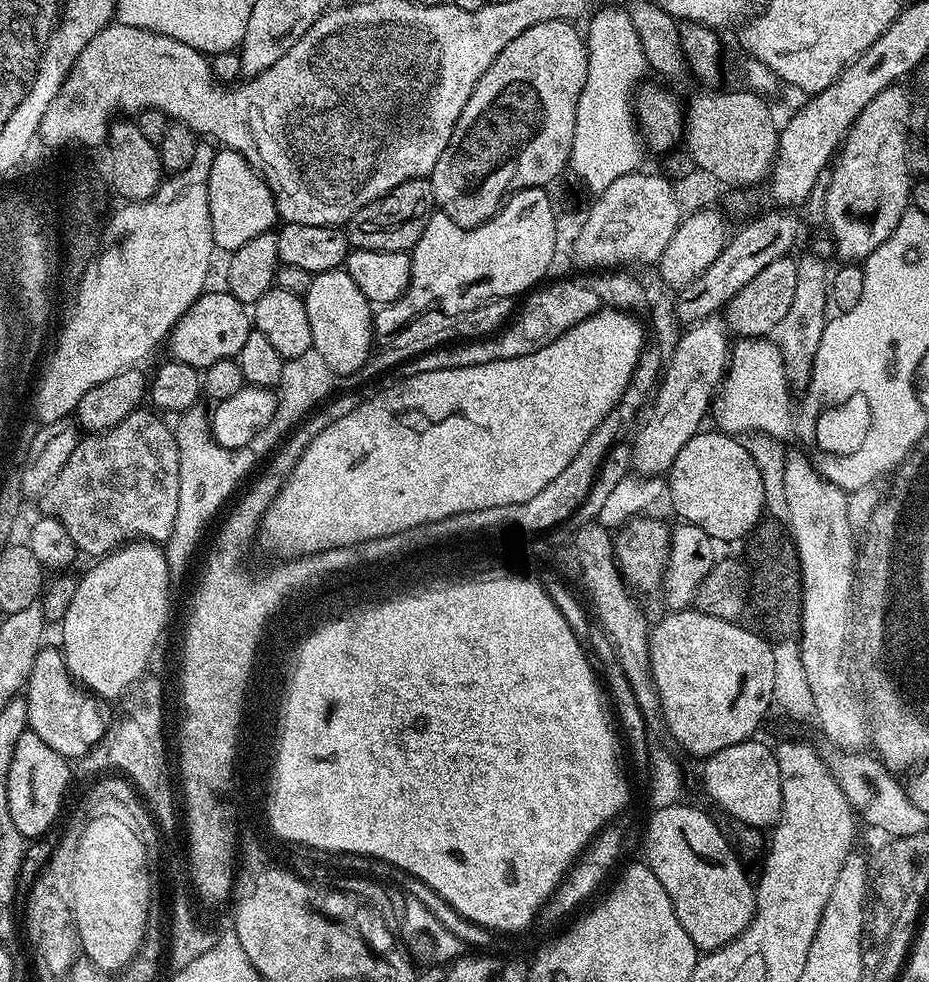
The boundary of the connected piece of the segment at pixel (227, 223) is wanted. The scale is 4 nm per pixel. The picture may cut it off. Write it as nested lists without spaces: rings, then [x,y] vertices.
[[[231,150],[217,151],[210,166],[208,193],[212,243],[217,249],[225,248],[225,253],[231,254],[238,250],[238,246],[246,246],[250,238],[258,238],[258,234],[273,231],[272,223],[277,223],[278,220],[276,200],[272,197],[268,183],[255,168],[248,165],[242,154]]]

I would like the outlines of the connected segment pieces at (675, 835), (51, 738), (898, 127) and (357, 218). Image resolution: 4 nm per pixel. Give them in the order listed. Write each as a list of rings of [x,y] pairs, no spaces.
[[[684,803],[651,813],[648,829],[642,832],[643,859],[654,870],[654,878],[662,882],[662,890],[670,894],[682,930],[690,934],[701,953],[712,952],[738,938],[750,926],[756,912],[756,889],[753,881],[748,881],[736,857],[737,849],[728,845],[723,830],[702,809]]]
[[[45,646],[36,655],[28,675],[26,699],[30,731],[38,734],[38,738],[42,738],[50,750],[69,762],[79,760],[104,737],[106,719],[100,713],[101,701],[72,679],[64,661],[64,653],[59,647]]]
[[[893,86],[882,90],[870,102],[866,102],[866,110],[856,116],[852,129],[845,136],[834,156],[830,175],[824,189],[823,223],[831,233],[835,244],[835,255],[844,262],[863,262],[868,259],[886,238],[898,226],[902,214],[910,207],[913,188],[913,177],[906,170],[906,146],[910,139],[908,123],[912,120],[912,100],[904,86]]]
[[[425,177],[407,180],[382,199],[367,204],[348,220],[344,229],[349,245],[364,250],[411,251],[435,208],[431,181]]]

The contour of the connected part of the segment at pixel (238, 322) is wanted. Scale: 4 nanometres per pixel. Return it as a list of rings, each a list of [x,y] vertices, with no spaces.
[[[208,290],[188,307],[186,314],[182,314],[182,318],[172,327],[166,348],[172,351],[169,352],[171,359],[203,370],[214,362],[235,358],[253,330],[252,317],[245,304],[238,302],[238,298],[234,298],[227,290]]]

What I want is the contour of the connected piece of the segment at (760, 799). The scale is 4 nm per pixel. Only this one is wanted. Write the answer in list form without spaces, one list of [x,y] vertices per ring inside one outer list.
[[[760,738],[726,746],[703,761],[704,792],[725,812],[748,830],[768,830],[780,819],[782,786],[776,753]]]

